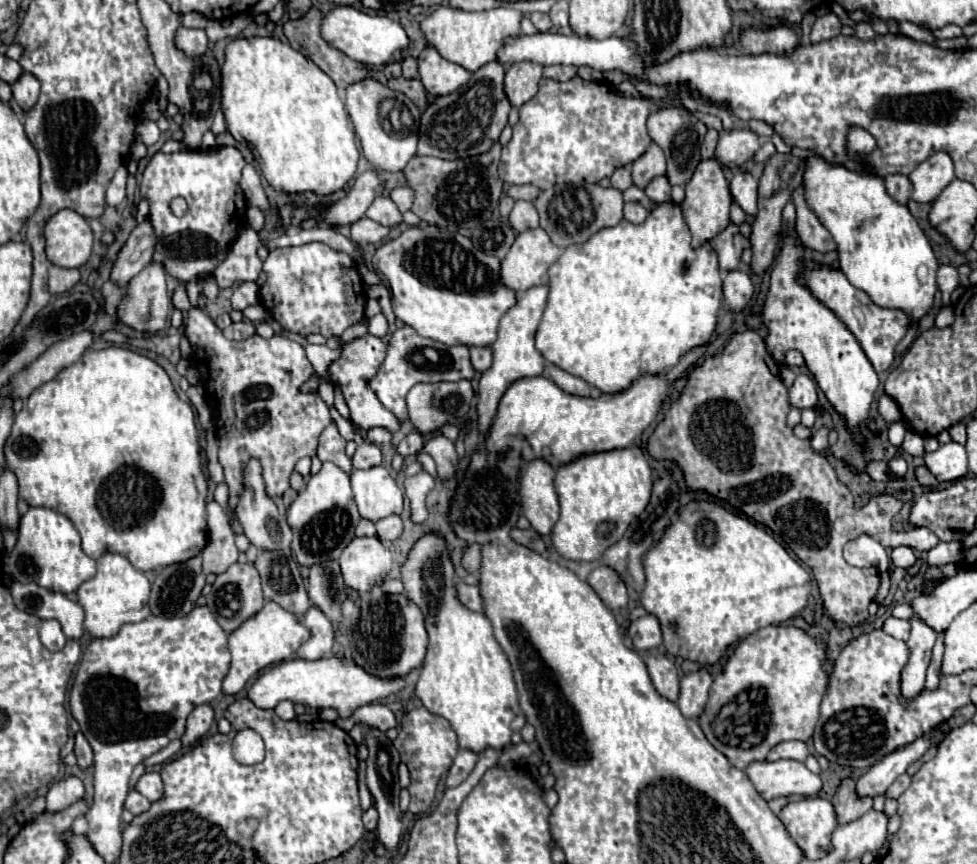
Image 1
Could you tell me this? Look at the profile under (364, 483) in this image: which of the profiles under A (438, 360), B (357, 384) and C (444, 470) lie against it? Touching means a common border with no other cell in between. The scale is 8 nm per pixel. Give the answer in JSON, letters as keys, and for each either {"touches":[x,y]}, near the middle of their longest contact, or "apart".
{"A":"apart","B":"apart","C":"apart"}

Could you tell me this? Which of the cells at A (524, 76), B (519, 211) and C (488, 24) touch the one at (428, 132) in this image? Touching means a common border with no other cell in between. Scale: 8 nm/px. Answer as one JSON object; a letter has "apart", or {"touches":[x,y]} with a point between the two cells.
{"A":{"touches":[503,87]},"B":"apart","C":{"touches":[484,65]}}

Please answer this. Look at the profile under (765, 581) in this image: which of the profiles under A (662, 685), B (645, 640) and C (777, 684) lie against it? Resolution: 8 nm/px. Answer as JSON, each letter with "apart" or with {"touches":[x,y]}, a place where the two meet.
{"A":{"touches":[668,654]},"B":{"touches":[659,626]},"C":{"touches":[755,631]}}

